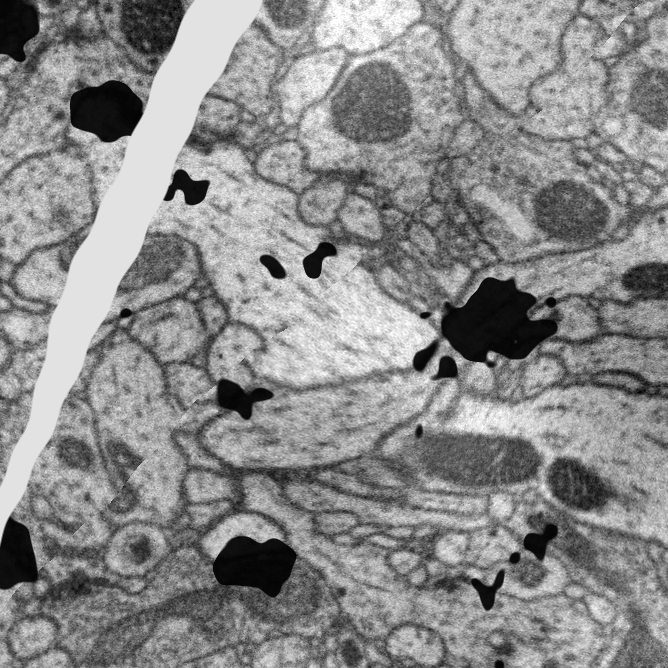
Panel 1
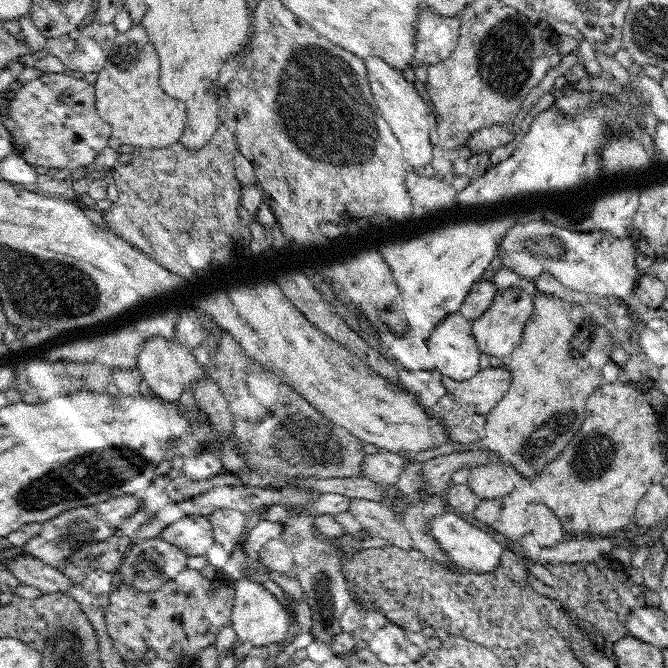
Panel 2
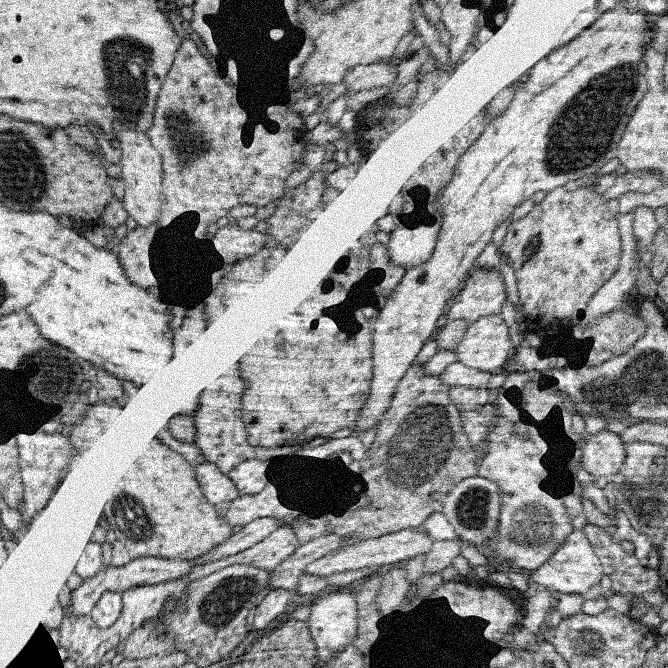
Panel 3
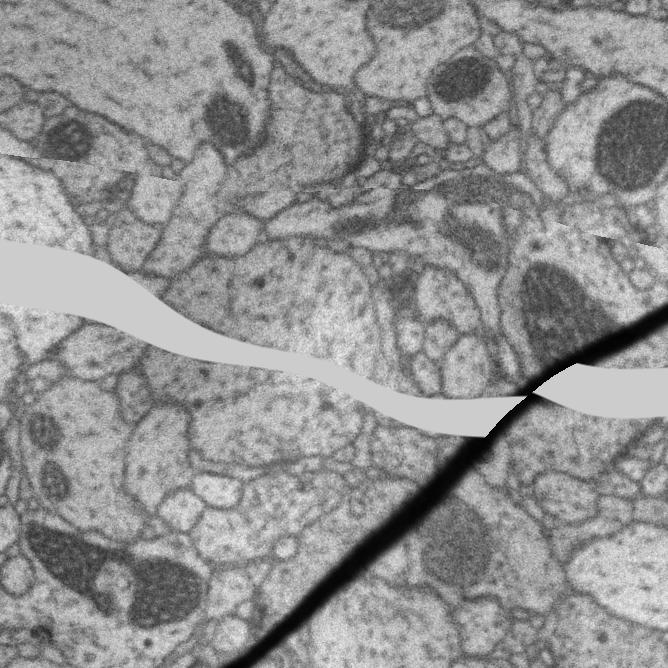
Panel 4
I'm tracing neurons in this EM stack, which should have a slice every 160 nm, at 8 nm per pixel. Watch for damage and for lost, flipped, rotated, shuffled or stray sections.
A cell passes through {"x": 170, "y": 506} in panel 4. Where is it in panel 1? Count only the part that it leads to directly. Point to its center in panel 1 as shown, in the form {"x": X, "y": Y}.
{"x": 170, "y": 329}

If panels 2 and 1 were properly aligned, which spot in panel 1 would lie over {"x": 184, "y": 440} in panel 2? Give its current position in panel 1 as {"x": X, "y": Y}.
{"x": 507, "y": 458}

